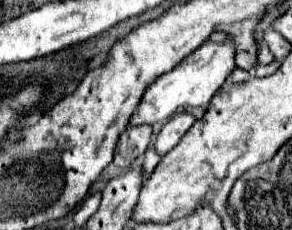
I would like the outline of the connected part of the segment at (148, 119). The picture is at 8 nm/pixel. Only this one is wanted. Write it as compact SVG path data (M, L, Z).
M231 39L225 43L213 43L205 41L197 51L187 55L179 67L173 67L169 73L159 75L143 93L139 107L129 119L129 125L153 125L159 121L169 119L173 113L177 113L183 107L195 107L195 105L207 105L215 91L225 83L225 79L235 69L235 49Z

